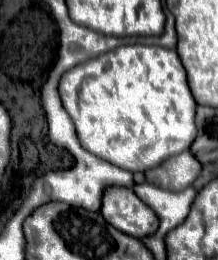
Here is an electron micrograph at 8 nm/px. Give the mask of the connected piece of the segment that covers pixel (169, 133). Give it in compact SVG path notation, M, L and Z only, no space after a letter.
M122 45L70 69L60 81L60 97L76 125L82 147L132 173L158 167L158 163L168 157L190 149L198 131L198 127L194 127L194 111L198 105L190 93L186 69L178 53L154 45Z

